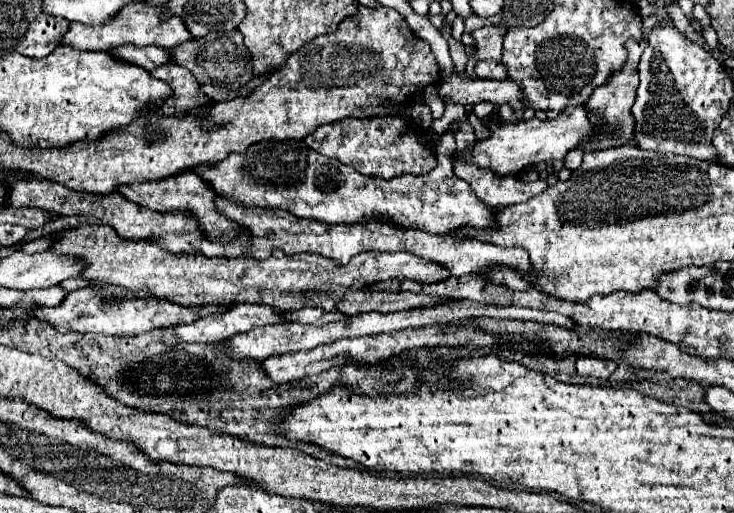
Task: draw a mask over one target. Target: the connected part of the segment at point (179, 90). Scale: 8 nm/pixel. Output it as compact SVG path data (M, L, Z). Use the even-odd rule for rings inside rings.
M165 64L163 68L157 68L155 72L151 72L151 76L165 80L173 88L173 96L169 100L165 100L165 104L161 108L161 114L165 114L165 116L181 116L195 106L201 108L201 106L211 104L211 98L207 98L201 92L201 84L183 66Z

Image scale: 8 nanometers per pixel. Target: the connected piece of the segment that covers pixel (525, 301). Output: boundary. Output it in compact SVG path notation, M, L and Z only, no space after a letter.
M531 288L525 291L512 291L511 305L524 308L539 308L539 310L559 310L561 300L547 298L547 294Z

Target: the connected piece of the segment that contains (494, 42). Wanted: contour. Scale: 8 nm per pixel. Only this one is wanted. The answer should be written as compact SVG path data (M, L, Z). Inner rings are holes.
M483 26L471 32L475 40L477 60L501 60L501 44L507 28L505 26Z

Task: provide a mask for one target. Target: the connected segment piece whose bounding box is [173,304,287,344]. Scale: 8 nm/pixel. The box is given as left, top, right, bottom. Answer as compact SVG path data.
M235 304L225 312L217 312L195 320L195 324L175 326L175 334L185 342L213 344L231 338L241 332L249 332L257 326L285 324L281 312L267 304Z

